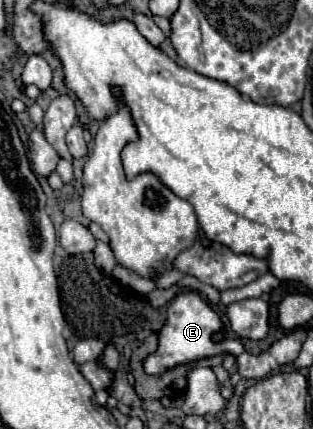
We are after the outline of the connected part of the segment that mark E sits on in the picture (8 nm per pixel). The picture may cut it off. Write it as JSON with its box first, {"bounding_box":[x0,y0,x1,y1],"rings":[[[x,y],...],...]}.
{"bounding_box":[145,291,243,375],"rings":[[[179,291],[177,297],[173,297],[167,305],[167,323],[158,332],[158,347],[149,359],[145,359],[145,371],[149,375],[163,373],[167,369],[173,369],[177,365],[185,365],[203,357],[219,355],[219,353],[233,353],[239,355],[243,351],[241,341],[228,338],[223,341],[213,341],[213,335],[223,329],[223,321],[217,315],[217,311],[197,293],[197,291]]]}

